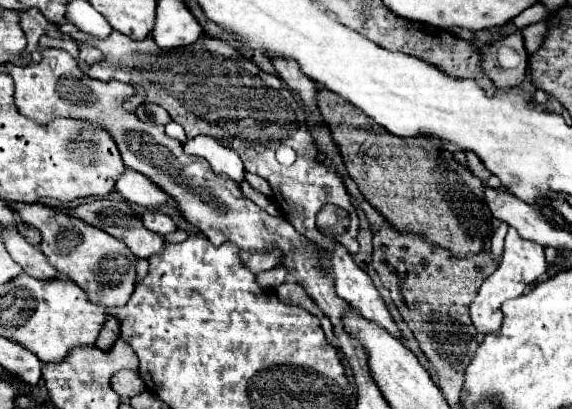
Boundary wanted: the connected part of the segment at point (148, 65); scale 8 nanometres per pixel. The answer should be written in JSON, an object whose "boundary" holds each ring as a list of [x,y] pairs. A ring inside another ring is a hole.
{"boundary":[[[63,23],[61,31],[71,35],[69,43],[41,37],[41,49],[59,47],[77,57],[79,49],[75,41],[87,41],[99,47],[105,59],[85,69],[89,77],[103,81],[119,79],[125,83],[143,85],[147,91],[147,101],[161,105],[171,115],[171,119],[185,129],[185,135],[189,139],[197,135],[209,135],[217,139],[241,157],[245,171],[263,177],[271,185],[275,205],[299,233],[319,243],[321,247],[343,245],[349,253],[357,253],[359,221],[355,207],[349,201],[341,177],[315,161],[317,149],[307,129],[305,111],[301,109],[295,95],[287,87],[283,87],[279,77],[263,73],[259,67],[243,59],[231,45],[219,39],[211,39],[207,35],[201,35],[195,45],[187,47],[187,61],[171,61],[171,53],[159,51],[153,45],[151,37],[143,41],[133,41],[113,31],[109,39],[93,41],[93,37],[77,33],[77,29],[73,29],[69,23]],[[327,203],[339,205],[351,215],[351,225],[347,233],[337,239],[323,237],[321,231],[315,227],[315,215]]]}

